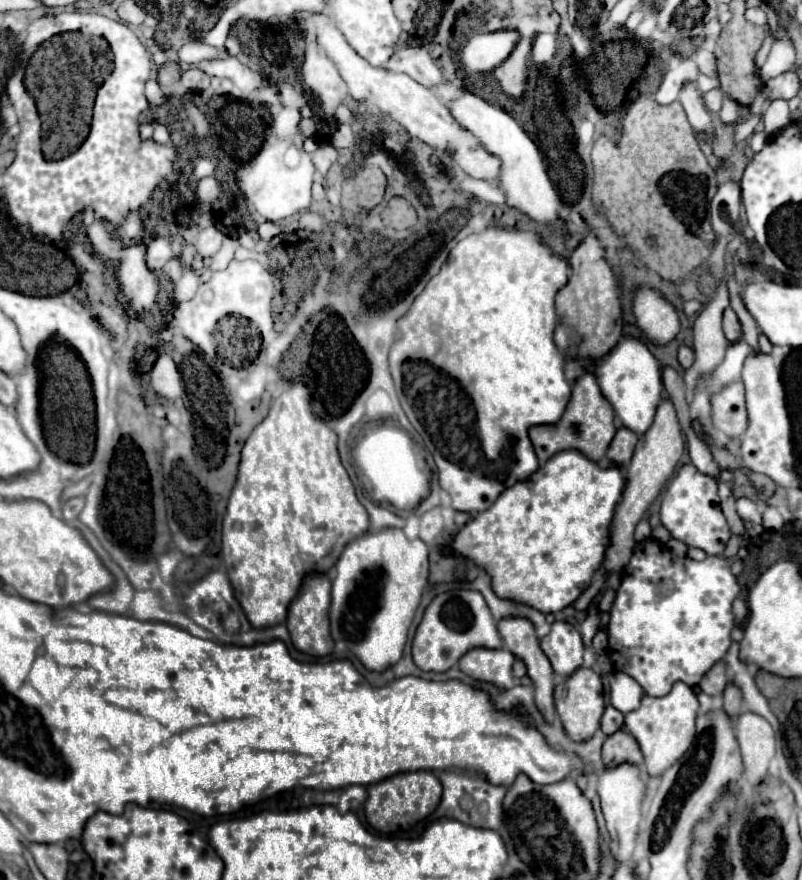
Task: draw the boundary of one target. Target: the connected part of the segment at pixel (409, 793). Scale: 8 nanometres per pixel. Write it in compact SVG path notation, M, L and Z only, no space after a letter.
M414 771L414 773L398 773L380 783L368 787L368 801L364 805L368 823L384 835L392 835L388 831L406 831L416 823L424 821L434 813L442 797L442 785L432 771Z

